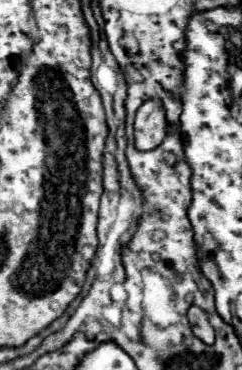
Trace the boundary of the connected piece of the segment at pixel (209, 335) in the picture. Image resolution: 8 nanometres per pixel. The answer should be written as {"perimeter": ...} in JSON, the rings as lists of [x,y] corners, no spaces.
{"perimeter":[[[191,306],[189,312],[187,312],[187,318],[189,318],[189,324],[193,328],[193,334],[197,338],[201,338],[205,344],[213,344],[215,340],[215,332],[207,320],[207,314],[205,310],[201,310],[199,306]]]}

